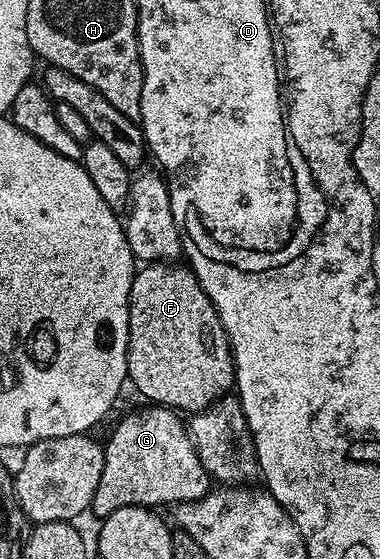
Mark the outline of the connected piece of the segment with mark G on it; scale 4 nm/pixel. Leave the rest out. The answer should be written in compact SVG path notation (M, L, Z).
M153 404L148 408L150 410L142 414L127 415L114 428L109 442L104 443L103 476L99 476L99 488L95 488L91 507L91 514L97 520L128 506L162 508L194 502L211 489L209 474L195 452L195 444L189 439L186 419L167 406Z

